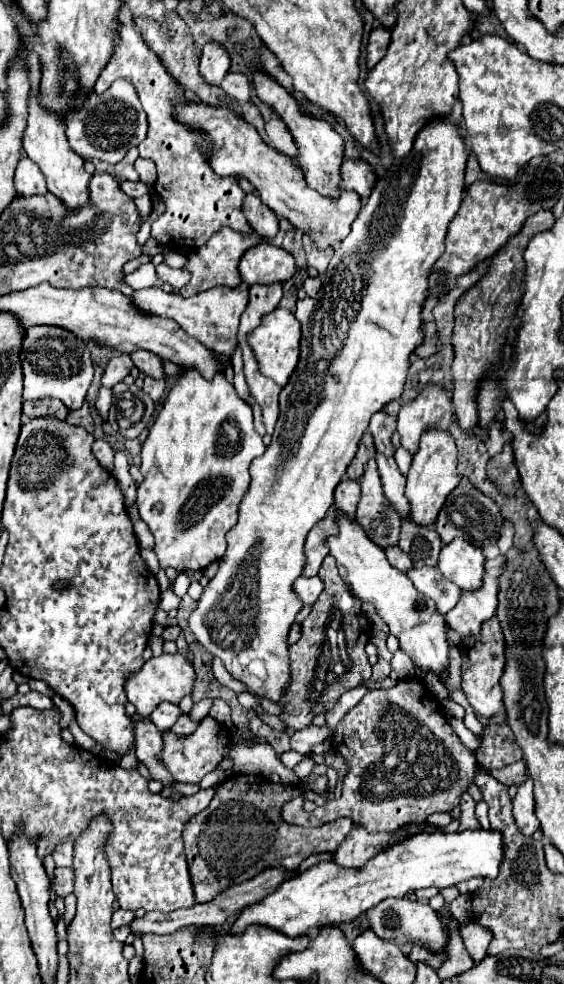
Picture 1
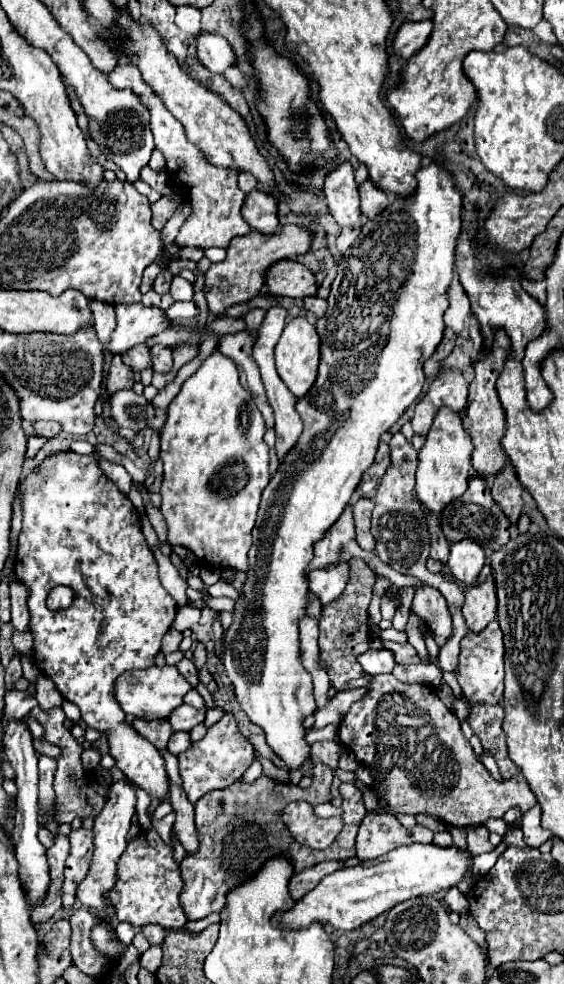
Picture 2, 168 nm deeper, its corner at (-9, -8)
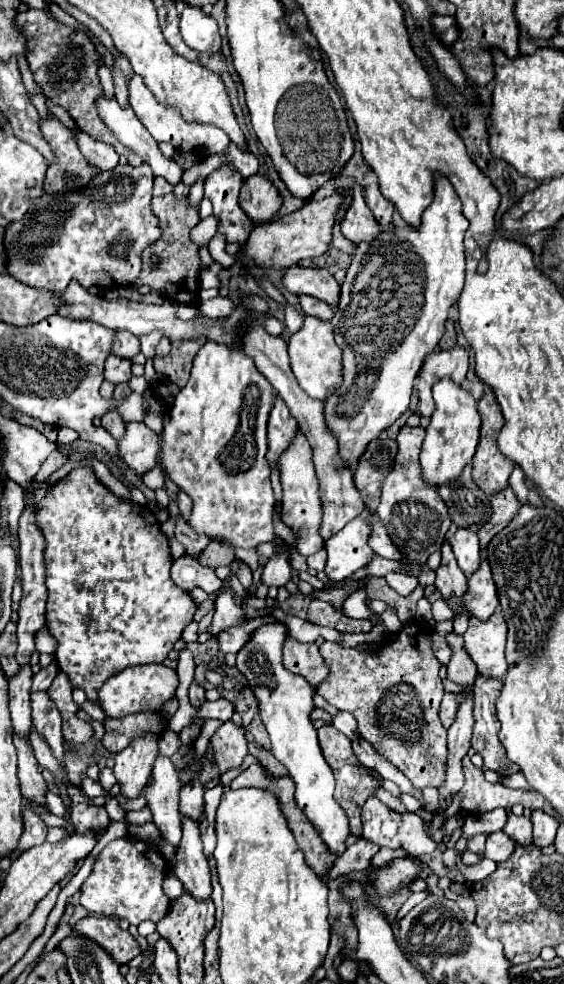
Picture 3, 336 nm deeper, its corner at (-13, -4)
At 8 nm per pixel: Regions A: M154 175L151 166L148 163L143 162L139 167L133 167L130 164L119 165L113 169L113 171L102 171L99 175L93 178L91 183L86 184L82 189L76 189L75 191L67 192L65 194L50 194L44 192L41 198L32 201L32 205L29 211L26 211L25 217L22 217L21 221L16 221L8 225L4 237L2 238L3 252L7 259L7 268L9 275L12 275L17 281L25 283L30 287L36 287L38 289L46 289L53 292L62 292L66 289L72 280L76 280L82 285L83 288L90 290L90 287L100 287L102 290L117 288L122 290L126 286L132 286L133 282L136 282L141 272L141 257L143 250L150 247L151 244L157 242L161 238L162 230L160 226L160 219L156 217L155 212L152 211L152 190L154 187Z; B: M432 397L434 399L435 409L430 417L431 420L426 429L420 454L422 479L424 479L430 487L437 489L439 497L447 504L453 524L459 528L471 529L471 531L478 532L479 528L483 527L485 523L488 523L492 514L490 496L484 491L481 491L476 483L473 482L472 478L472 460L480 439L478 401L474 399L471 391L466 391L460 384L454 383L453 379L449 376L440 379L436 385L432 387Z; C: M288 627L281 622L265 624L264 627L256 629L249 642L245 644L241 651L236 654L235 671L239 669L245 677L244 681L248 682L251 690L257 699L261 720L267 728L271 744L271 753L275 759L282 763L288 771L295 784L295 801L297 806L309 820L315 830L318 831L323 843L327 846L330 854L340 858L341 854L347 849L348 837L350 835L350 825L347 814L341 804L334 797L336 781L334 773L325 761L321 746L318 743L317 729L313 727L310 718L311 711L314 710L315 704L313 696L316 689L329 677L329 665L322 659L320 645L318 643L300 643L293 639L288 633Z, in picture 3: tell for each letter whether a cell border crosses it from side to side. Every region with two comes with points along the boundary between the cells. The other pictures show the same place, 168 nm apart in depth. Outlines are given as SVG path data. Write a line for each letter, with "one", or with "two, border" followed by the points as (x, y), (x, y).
A: one
B: two, border (471, 462), (463, 468), (458, 477), (449, 483), (440, 484), (435, 487)
C: two, border (287, 632), (282, 646), (281, 663), (287, 669), (304, 677), (315, 689)

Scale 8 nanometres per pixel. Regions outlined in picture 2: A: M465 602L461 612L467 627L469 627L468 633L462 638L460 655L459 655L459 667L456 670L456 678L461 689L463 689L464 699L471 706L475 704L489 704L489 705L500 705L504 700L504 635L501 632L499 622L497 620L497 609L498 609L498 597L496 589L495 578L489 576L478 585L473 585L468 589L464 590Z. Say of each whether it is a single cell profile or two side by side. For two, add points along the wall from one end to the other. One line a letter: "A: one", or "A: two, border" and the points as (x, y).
A: two, border (495, 620), (479, 632), (469, 631)

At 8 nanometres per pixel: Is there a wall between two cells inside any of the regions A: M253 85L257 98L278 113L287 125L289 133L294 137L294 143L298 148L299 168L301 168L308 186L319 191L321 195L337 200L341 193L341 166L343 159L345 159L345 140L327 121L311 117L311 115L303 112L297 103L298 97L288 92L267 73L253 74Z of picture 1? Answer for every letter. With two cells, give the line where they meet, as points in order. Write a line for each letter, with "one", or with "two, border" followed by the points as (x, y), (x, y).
A: one

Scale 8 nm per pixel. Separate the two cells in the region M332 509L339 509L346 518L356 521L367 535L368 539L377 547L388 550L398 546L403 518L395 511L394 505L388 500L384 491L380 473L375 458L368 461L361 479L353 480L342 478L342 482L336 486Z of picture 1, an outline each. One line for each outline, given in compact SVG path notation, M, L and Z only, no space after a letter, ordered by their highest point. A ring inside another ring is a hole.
M375 458L368 461L359 483L361 498L355 513L356 523L377 547L388 550L398 546L403 518L383 491Z
M342 478L342 482L336 486L332 509L339 509L349 520L355 521L358 501L361 498L361 486L359 480Z

